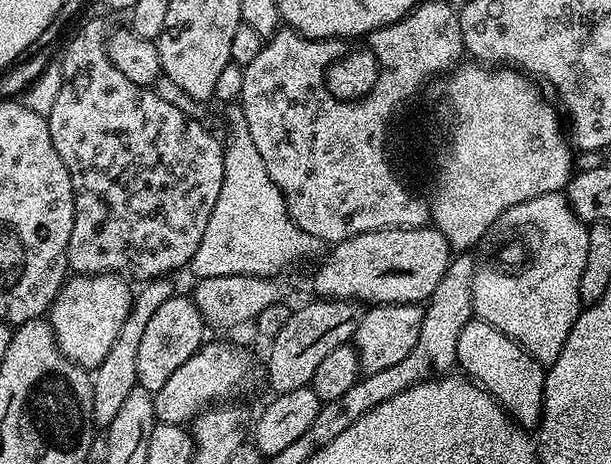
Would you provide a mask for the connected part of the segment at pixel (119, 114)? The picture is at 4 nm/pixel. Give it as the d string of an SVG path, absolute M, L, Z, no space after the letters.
M100 17L86 22L73 35L72 42L64 49L64 61L61 60L59 62L59 67L62 71L62 91L58 91L58 100L54 102L54 107L50 107L50 111L46 114L48 126L50 127L50 139L54 143L54 151L58 151L58 155L62 155L62 163L66 163L66 171L70 171L70 183L74 191L76 214L74 215L74 227L70 231L70 243L66 247L69 270L76 275L115 273L128 279L137 277L140 281L148 281L151 277L160 277L157 281L148 281L141 289L137 288L135 290L132 306L130 307L130 315L126 319L126 323L122 323L122 331L118 331L118 339L114 339L106 359L102 359L100 366L91 374L92 390L94 391L92 424L100 431L107 430L108 425L114 423L114 415L118 415L118 411L122 408L122 403L126 400L126 395L130 395L130 391L138 388L136 383L136 376L138 375L138 347L140 346L142 335L146 331L146 323L150 323L150 318L153 317L154 311L158 311L158 307L162 307L162 303L166 303L166 299L170 299L174 295L171 283L164 276L167 273L174 272L175 269L184 269L189 264L196 250L198 250L199 243L202 242L206 223L209 222L210 213L214 209L220 188L222 188L224 153L221 138L219 136L216 138L207 129L209 127L207 124L188 118L182 111L178 111L173 104L166 103L165 100L160 99L155 92L149 91L145 86L138 83L130 83L130 79L126 79L126 75L122 75L122 71L118 71L118 67L114 67L114 63L108 57L109 36L110 29L104 26L104 21Z

